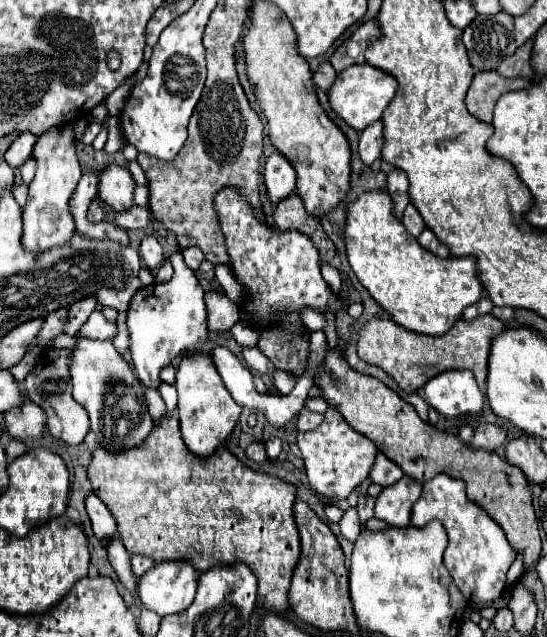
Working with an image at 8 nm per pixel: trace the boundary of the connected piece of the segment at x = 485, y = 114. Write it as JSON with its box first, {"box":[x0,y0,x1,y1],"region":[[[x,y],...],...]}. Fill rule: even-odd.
{"box":[466,70,530,122],"region":[[[496,70],[492,72],[476,72],[474,80],[470,84],[470,90],[466,94],[466,106],[468,112],[478,118],[480,122],[492,120],[492,108],[498,96],[512,90],[522,90],[530,86],[530,80],[526,78],[502,78]]]}

